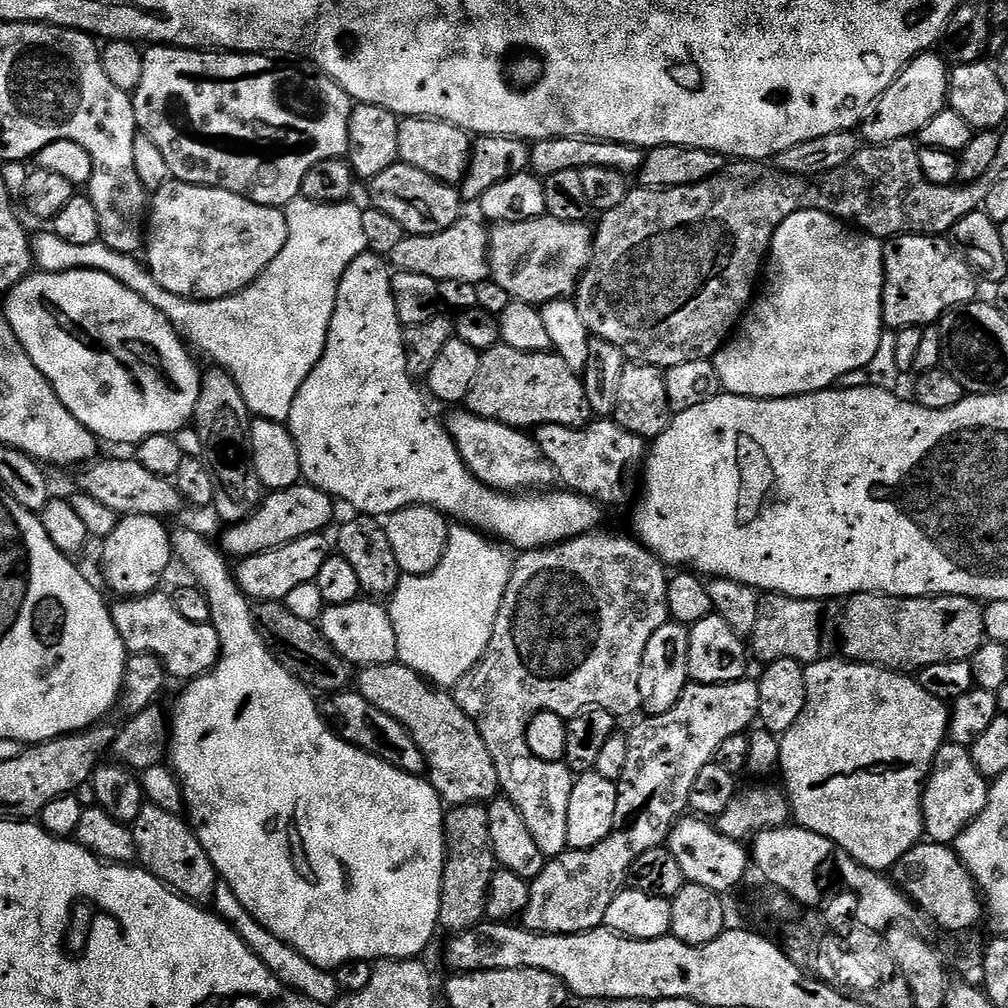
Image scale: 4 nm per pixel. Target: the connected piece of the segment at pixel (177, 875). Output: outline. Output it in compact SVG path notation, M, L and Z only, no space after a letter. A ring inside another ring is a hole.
M145 803L142 814L130 827L139 867L145 868L151 876L156 876L186 900L208 902L215 897L218 883L216 867L214 862L210 862L210 854L202 850L202 842L198 842L196 831L183 815L166 814L166 810L158 810L158 806Z

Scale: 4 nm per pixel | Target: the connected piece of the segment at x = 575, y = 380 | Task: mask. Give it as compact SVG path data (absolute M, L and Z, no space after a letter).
M453 338L434 361L427 384L433 401L460 406L468 396L467 411L511 428L535 430L547 424L582 428L593 419L583 379L553 351L523 352L501 342L480 353Z

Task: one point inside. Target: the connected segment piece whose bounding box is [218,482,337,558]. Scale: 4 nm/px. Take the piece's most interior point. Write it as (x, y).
(302, 510)

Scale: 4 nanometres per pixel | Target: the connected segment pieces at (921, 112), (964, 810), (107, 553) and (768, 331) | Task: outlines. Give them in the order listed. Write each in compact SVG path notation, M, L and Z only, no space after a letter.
M929 50L914 57L900 71L896 81L881 94L874 105L874 111L864 117L858 132L869 145L893 144L915 137L922 126L934 118L934 114L944 111L948 102L950 68L943 55L936 53L935 56L934 53Z
M945 742L924 784L924 836L933 844L955 845L958 837L982 814L989 787L990 781L974 766L971 751L963 744Z
M134 514L121 516L118 526L114 526L114 534L102 541L104 548L100 552L100 560L104 563L104 580L108 583L109 593L117 592L120 598L129 596L149 596L161 587L160 579L168 572L174 561L172 546L173 533L159 516Z
M802 210L790 214L790 218L786 218L786 222L782 222L782 226L778 226L772 239L766 267L762 272L762 287L759 289L758 295L753 299L748 311L744 313L744 318L740 321L734 335L714 357L721 389L734 396L752 396L755 400L781 400L787 396L805 396L807 392L823 392L833 387L846 374L859 368L865 368L870 362L870 358L874 358L874 354L878 354L878 342L886 330L882 310L883 293L884 244L877 237L853 230L845 221L818 210Z

